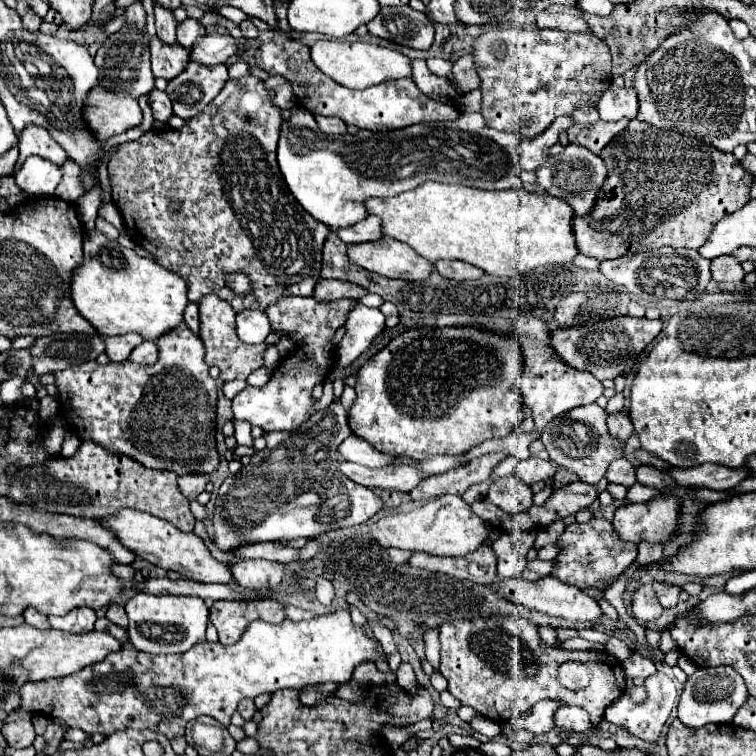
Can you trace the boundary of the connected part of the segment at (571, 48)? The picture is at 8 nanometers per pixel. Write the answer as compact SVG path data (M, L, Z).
M490 28L472 50L482 78L482 114L496 130L514 130L522 138L536 136L558 116L568 116L580 106L596 106L612 82L610 50L594 34L560 30Z

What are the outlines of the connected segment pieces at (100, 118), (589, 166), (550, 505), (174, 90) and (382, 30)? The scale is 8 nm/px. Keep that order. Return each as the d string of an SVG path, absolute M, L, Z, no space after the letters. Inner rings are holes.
M102 86L90 90L84 110L84 118L98 138L110 138L142 124L142 108L134 96Z
M568 144L562 154L552 156L550 168L552 168L550 176L538 176L538 186L544 188L550 196L556 196L556 198L568 202L576 214L588 214L590 208L594 206L598 190L608 174L602 158L578 144ZM556 168L560 168L560 172Z
M572 482L556 490L544 504L542 504L542 526L562 520L570 514L576 514L582 508L588 508L598 498L598 490L584 482Z
M190 62L178 78L168 82L166 94L174 104L174 114L188 120L200 114L222 90L228 80L228 66L204 66L200 62Z
M408 4L382 8L366 26L374 36L416 50L428 50L434 42L432 22L426 18L426 14L412 10Z

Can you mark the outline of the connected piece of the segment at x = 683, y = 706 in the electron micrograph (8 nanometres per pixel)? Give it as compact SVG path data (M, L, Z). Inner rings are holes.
M714 666L714 668L698 668L692 676L688 676L686 686L678 704L678 718L690 728L702 728L706 724L722 724L734 718L738 708L746 702L748 690L742 682L742 676L732 666Z

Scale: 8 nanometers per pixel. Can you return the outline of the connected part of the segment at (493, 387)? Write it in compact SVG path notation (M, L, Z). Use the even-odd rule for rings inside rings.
M416 328L394 338L356 372L356 400L348 412L352 432L376 450L424 460L434 454L460 454L488 438L516 432L522 422L522 396L516 380L522 374L522 354L516 338L478 328Z

